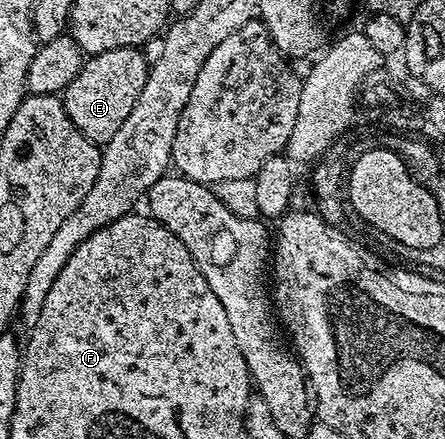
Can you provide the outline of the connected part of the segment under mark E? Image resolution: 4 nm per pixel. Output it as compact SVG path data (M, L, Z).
M133 47L95 54L66 90L69 116L92 141L113 141L125 132L126 126L135 118L150 85L148 61L140 53L143 52Z

